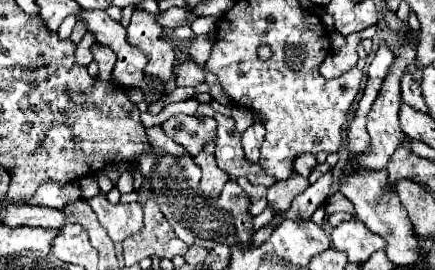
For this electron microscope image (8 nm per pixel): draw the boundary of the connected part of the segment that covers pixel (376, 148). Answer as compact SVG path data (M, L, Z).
M406 43L398 53L396 53L396 61L394 65L390 67L390 73L388 77L384 79L384 85L380 89L380 95L376 99L376 103L372 105L372 111L368 113L368 135L370 135L370 147L366 151L362 151L360 155L352 155L342 171L342 175L338 177L338 187L344 185L344 179L348 175L352 175L354 171L360 171L360 169L370 169L370 171L378 171L378 169L386 169L388 165L388 159L392 157L392 153L396 151L396 147L404 141L404 133L400 129L400 123L398 123L398 109L400 109L400 79L402 79L402 73L406 69L406 65L416 57L416 43Z

